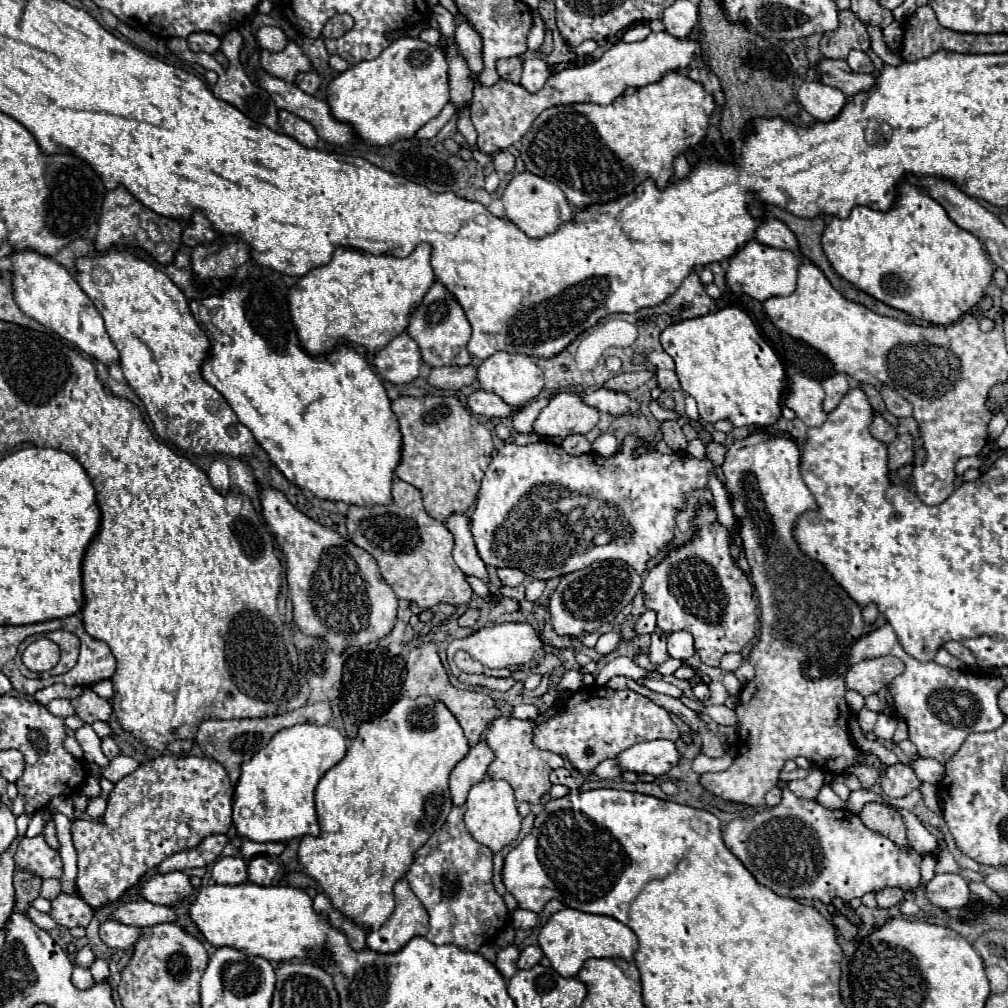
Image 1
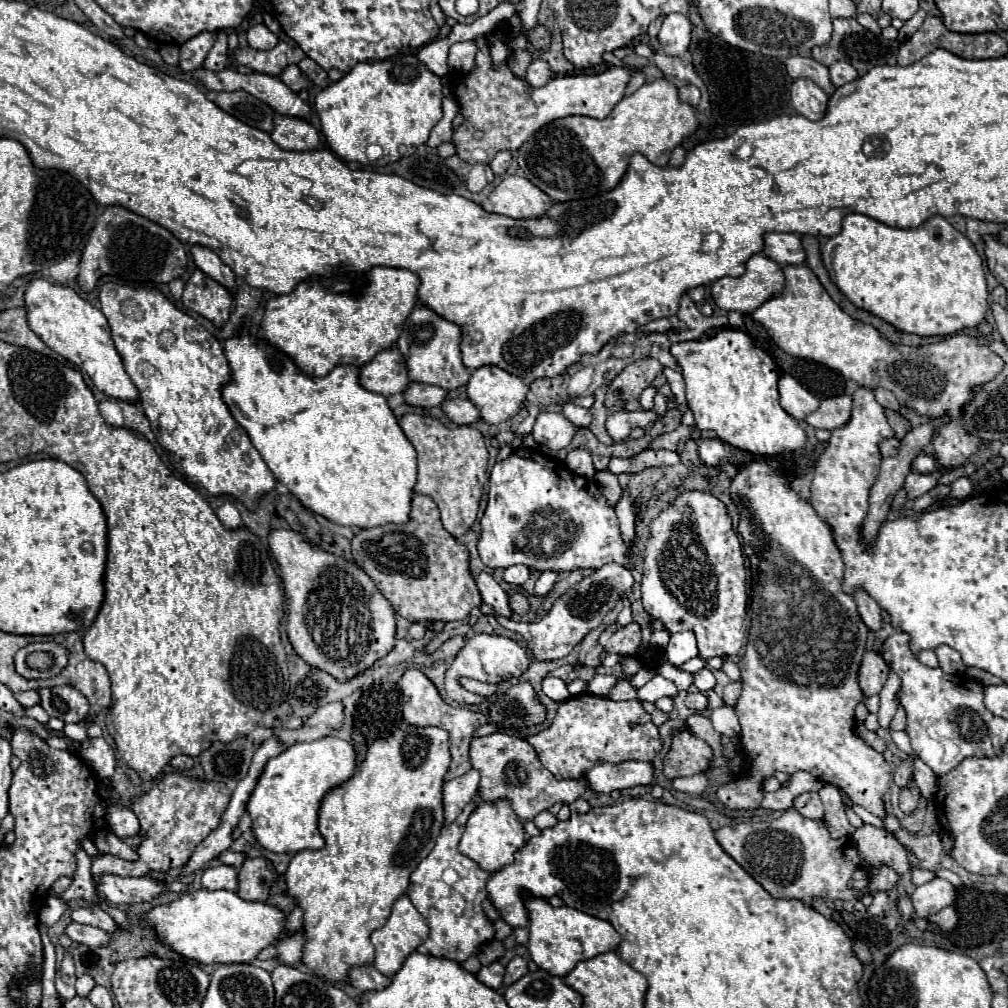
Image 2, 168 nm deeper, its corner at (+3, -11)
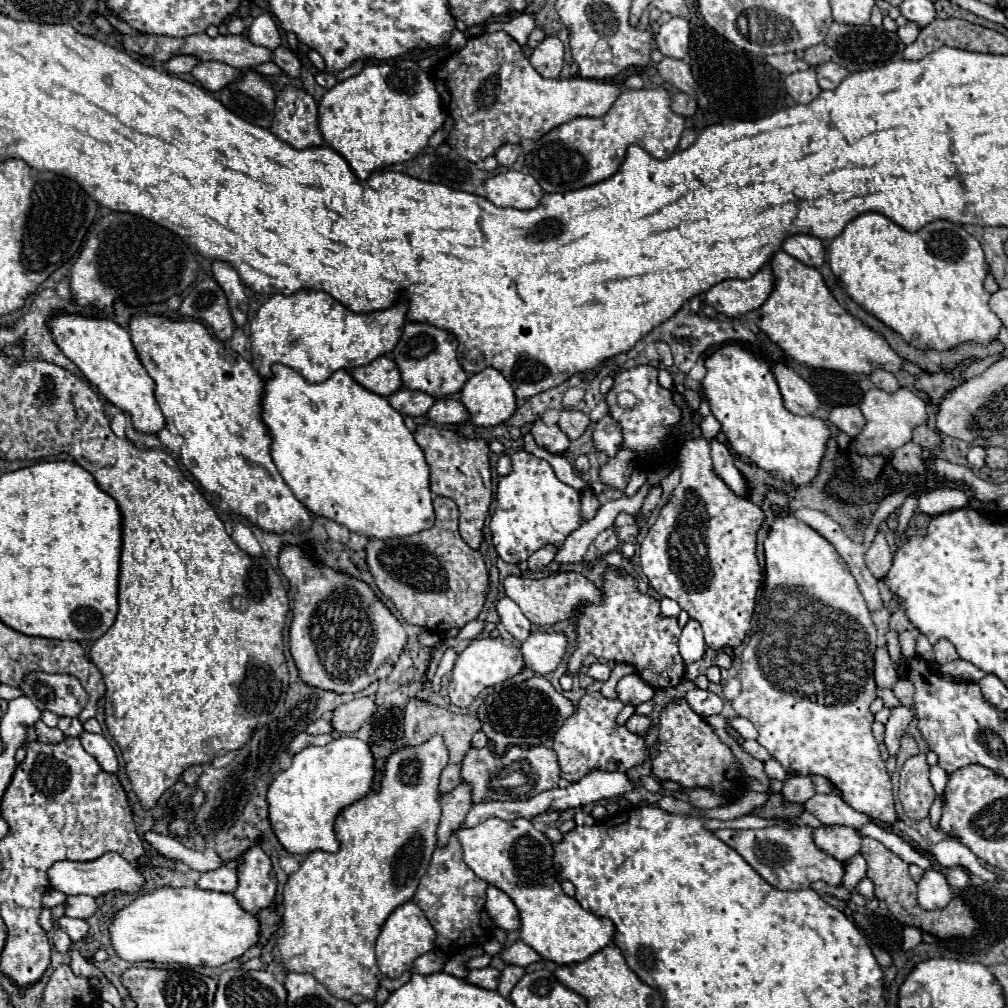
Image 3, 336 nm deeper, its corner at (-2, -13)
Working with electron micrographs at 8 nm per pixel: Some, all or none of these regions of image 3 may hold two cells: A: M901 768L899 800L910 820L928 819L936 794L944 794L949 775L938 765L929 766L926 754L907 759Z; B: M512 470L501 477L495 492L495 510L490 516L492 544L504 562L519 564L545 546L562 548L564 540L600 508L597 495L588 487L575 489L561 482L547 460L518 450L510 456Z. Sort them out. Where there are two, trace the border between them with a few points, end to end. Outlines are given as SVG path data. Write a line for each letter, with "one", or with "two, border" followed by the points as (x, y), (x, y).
A: two, border (930, 766), (928, 780), (936, 793)
B: two, border (580, 490), (580, 514), (585, 521)

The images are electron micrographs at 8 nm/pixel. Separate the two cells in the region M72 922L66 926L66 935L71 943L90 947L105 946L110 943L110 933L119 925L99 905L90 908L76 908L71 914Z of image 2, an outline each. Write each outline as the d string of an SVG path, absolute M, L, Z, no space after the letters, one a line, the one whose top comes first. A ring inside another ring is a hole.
M99 905L90 908L76 908L71 914L72 921L87 926L97 926L108 933L114 932L119 925Z
M74 921L67 924L65 933L71 938L71 943L77 942L90 947L105 946L111 940L110 933L97 926L87 926Z

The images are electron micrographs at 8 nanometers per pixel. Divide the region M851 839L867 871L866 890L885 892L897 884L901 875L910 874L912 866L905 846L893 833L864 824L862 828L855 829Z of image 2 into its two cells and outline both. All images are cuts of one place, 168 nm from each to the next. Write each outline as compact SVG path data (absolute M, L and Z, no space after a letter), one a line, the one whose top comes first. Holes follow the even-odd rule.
M864 824L855 829L852 842L862 857L863 867L868 876L879 866L889 866L898 875L910 874L912 869L908 861L905 846L885 829Z
M879 866L872 870L872 876L868 876L866 890L872 891L872 893L885 892L893 888L900 878L901 875L896 874L889 866Z

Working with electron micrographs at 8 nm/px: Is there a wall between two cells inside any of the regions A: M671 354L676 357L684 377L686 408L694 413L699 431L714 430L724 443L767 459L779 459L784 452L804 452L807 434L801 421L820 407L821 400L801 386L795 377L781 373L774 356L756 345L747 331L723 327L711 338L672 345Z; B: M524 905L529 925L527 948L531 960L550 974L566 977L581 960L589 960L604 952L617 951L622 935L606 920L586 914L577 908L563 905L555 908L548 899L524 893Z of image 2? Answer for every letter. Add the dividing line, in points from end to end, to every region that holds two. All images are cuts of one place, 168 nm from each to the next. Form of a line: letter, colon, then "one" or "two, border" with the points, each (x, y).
A: two, border (781, 373), (777, 380), (778, 402), (800, 421)
B: one

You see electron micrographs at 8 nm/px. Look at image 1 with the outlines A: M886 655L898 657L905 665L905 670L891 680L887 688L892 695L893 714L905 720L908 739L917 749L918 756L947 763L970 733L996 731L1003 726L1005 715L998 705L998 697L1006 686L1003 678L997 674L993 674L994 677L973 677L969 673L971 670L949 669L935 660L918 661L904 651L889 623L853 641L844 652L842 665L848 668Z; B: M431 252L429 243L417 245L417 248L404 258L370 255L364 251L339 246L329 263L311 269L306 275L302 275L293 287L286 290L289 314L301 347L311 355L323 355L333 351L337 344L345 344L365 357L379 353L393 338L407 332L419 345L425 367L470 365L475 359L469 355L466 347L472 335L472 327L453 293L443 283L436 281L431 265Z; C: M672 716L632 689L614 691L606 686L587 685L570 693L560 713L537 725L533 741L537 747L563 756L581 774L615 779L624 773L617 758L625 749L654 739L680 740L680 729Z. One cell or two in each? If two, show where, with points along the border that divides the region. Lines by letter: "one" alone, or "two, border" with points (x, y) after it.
A: one
B: two, border (436, 281), (413, 309), (406, 331)
C: two, border (616, 759), (614, 757), (606, 758), (594, 769), (593, 774)

